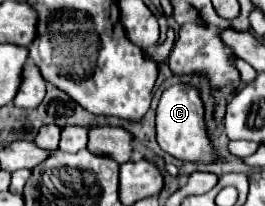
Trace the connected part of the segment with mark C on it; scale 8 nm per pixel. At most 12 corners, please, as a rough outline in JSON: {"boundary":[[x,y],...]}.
{"boundary":[[167,88],[157,142],[185,162],[215,162],[199,92]]}

